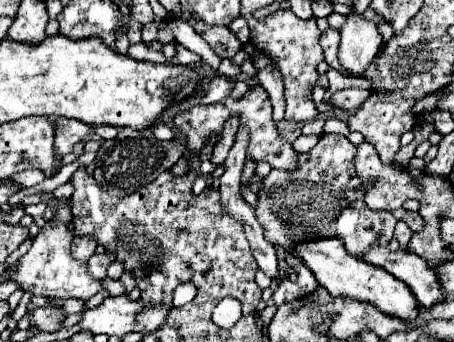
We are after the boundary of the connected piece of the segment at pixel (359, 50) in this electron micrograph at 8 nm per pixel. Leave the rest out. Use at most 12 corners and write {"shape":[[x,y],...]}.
{"shape":[[347,16],[339,62],[361,76],[383,40],[373,20]]}

